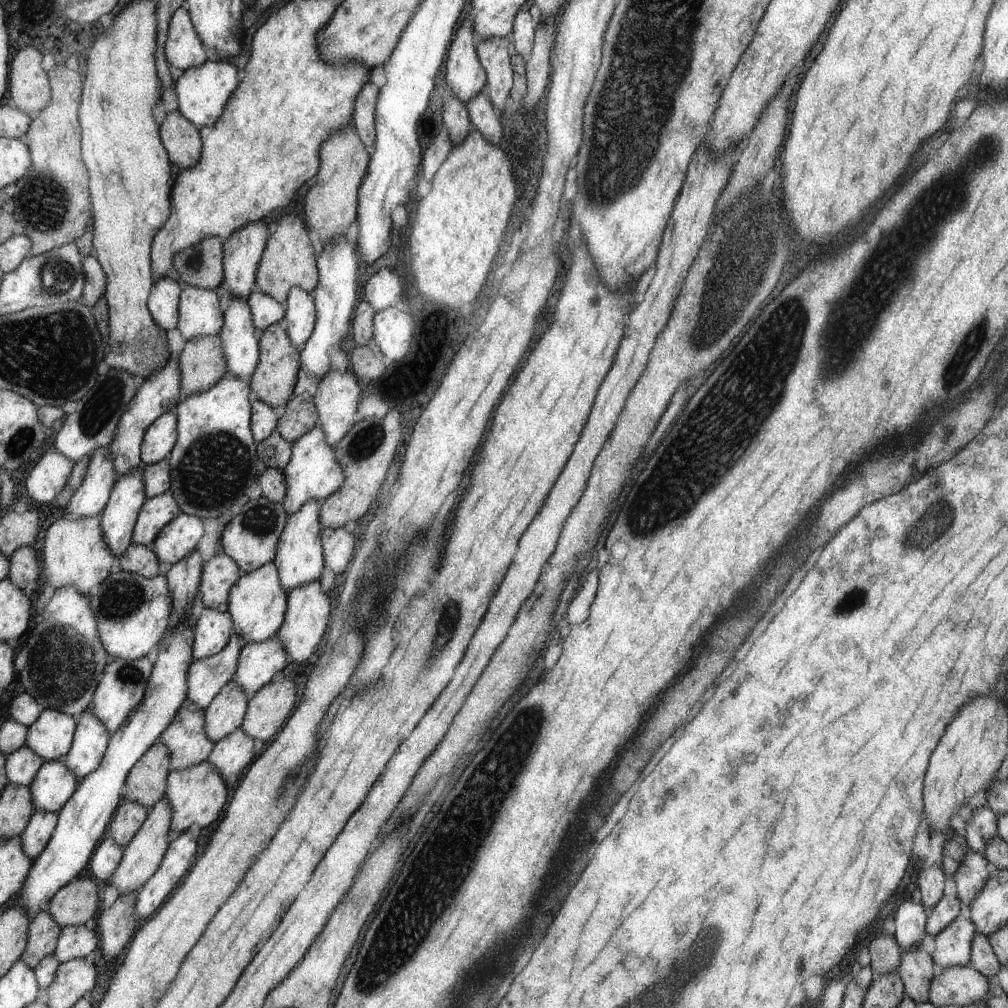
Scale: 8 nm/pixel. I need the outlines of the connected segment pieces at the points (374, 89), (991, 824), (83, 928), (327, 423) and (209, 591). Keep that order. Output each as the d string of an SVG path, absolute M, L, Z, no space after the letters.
M368 82L355 100L352 122L357 126L357 131L365 147L367 146L368 148L375 147L375 104L378 100L378 95L378 86Z
M976 802L972 807L972 820L966 823L965 839L970 850L983 855L988 842L998 836L997 816L983 802Z
M66 925L61 928L54 954L61 962L79 959L99 949L99 936L87 925Z
M333 370L323 376L313 396L319 421L330 446L339 443L355 426L356 408L360 400L360 384L352 370Z
M226 553L216 554L204 562L199 586L200 600L204 607L229 612L230 590L243 574L239 564Z

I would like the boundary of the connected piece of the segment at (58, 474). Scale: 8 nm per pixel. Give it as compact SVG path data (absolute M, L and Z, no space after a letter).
M53 449L45 452L43 458L34 465L26 478L30 500L48 504L54 498L58 498L63 488L70 482L74 466L75 461L61 452Z

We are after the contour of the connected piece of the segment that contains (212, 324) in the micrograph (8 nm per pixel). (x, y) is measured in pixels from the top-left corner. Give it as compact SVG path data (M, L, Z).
M182 286L178 330L186 340L215 335L223 328L224 308L214 289Z

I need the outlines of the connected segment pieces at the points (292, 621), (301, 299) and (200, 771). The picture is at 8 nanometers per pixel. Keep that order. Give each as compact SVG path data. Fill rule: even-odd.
M314 579L312 582L304 583L303 587L292 589L288 596L287 614L277 637L283 642L293 664L294 662L300 664L312 656L312 652L320 646L322 636L326 634L330 622L330 598L322 590L320 579Z
M299 286L292 287L287 296L284 318L279 322L288 330L294 344L304 344L314 334L317 308L313 296Z
M203 760L188 768L171 769L165 797L173 808L172 834L175 836L184 830L190 830L192 824L197 824L200 830L214 824L214 820L218 821L228 800L228 784L223 774L210 761Z

